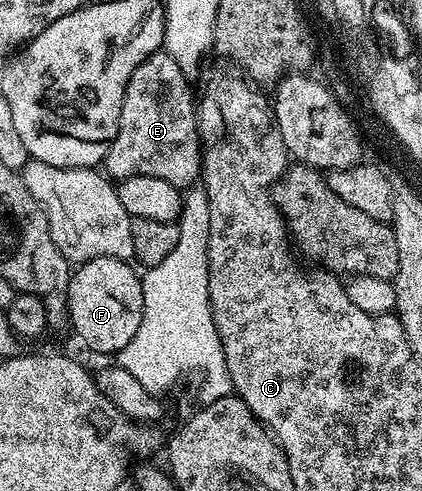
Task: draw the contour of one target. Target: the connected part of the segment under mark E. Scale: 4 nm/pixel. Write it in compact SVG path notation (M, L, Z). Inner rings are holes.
M159 51L151 55L147 61L142 61L132 71L132 79L128 79L128 87L124 91L124 103L120 107L120 127L116 131L116 139L110 145L110 149L106 153L104 162L105 176L113 179L115 182L123 181L129 177L136 175L156 175L160 179L164 179L164 183L172 183L180 191L195 184L199 180L200 170L202 168L202 146L198 139L198 119L196 116L196 97L190 94L191 82L185 73L180 71L180 67L176 67L176 63L164 51Z

